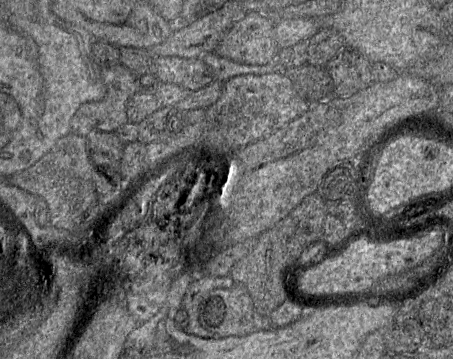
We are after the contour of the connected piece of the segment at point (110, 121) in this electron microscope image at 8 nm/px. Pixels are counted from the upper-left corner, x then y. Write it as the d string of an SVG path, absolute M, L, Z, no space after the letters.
M121 63L110 69L102 69L101 76L106 87L104 99L80 106L71 119L71 133L86 137L92 130L115 132L128 123L127 105L129 100L139 92L138 76Z

